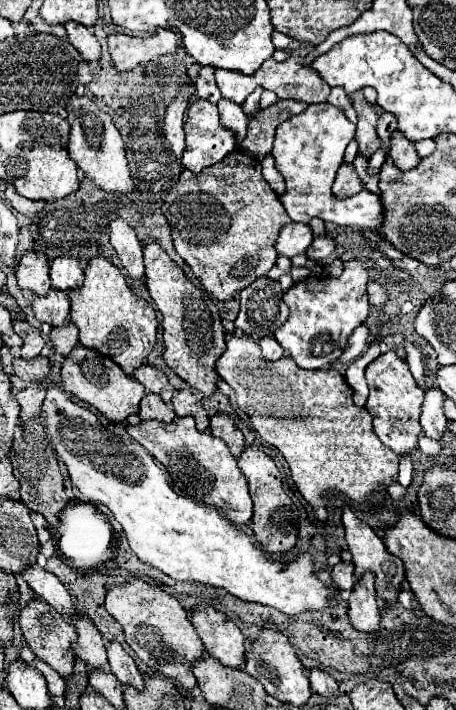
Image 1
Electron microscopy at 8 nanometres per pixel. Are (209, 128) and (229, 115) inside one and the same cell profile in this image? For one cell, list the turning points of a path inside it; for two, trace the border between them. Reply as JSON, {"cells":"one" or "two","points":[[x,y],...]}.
{"cells":"two","points":[[217,105],[219,110],[219,123],[224,128],[227,128],[230,132],[232,132],[234,138],[236,138],[237,140],[238,146]]}

